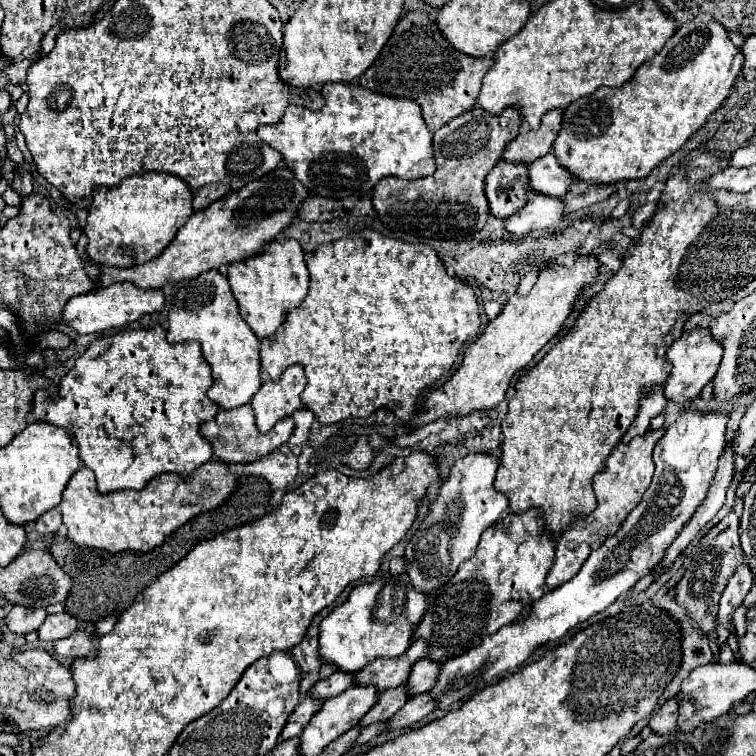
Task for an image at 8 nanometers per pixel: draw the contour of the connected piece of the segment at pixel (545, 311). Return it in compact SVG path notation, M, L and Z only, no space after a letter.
M582 250L574 254L572 266L558 262L542 266L534 288L528 294L514 292L500 314L490 320L486 330L466 348L464 360L456 374L442 388L424 394L420 412L412 420L412 426L424 426L438 418L466 416L474 410L488 410L498 406L504 400L514 374L522 370L540 352L540 348L560 332L562 324L578 302L580 292L596 282L600 268L602 264L598 260L598 254L586 254Z

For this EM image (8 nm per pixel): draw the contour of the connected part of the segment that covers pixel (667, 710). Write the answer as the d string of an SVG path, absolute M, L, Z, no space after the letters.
M670 698L648 722L654 734L670 734L676 730L676 718L678 718L678 702L676 698Z

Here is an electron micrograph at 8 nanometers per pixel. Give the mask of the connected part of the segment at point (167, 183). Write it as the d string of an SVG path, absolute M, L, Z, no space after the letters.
M132 174L114 188L96 186L84 228L88 236L88 256L94 262L118 268L146 264L162 254L192 214L192 190L174 174Z

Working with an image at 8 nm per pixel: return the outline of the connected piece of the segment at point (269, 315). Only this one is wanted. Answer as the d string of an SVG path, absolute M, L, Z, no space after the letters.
M288 238L284 242L274 240L258 256L252 256L244 262L230 264L228 280L232 286L234 298L238 300L242 318L248 322L248 326L254 330L258 338L266 338L278 330L278 326L286 320L286 314L290 310L302 304L308 292L310 274L304 262L302 246L294 238Z

